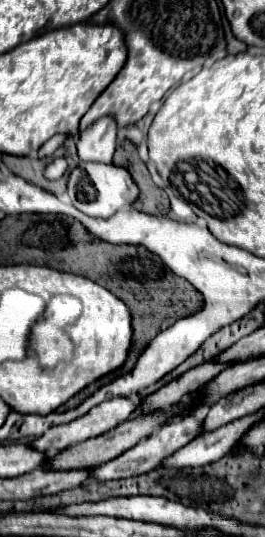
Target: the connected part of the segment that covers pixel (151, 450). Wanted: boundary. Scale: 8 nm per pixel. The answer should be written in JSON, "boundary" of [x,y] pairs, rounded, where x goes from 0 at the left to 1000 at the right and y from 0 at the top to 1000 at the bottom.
{"boundary":[[[694,777],[679,784],[649,784],[619,795],[604,795],[604,803],[589,803],[589,810],[566,810],[566,818],[543,818],[543,825],[521,825],[513,832],[468,840],[468,847],[445,847],[438,855],[385,862],[370,870],[355,870],[362,885],[332,896],[415,896],[415,892],[468,892],[468,888],[498,888],[498,885],[536,885],[551,877],[574,877],[581,870],[596,870],[596,862],[649,847],[657,840],[672,840],[679,832],[709,829],[740,810],[755,810],[762,799],[762,777]]]}

